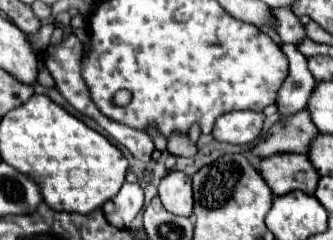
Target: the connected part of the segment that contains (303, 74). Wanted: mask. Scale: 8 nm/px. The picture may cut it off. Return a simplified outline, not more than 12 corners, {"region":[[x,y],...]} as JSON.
{"region":[[282,45],[290,73],[276,105],[286,117],[306,107],[316,87],[306,57]]}

